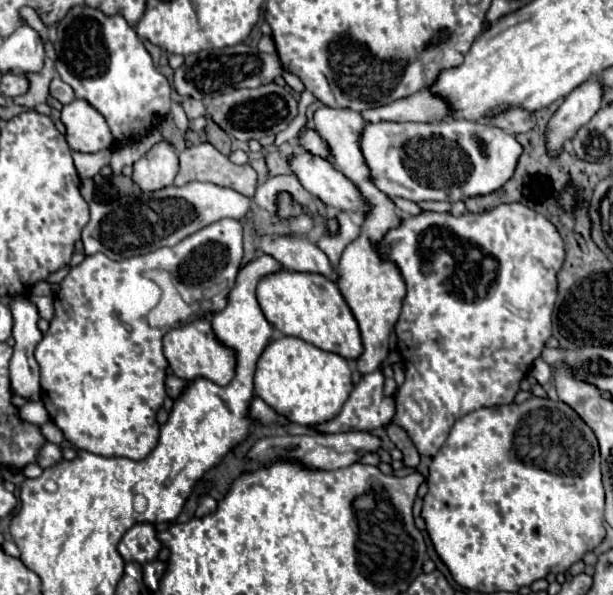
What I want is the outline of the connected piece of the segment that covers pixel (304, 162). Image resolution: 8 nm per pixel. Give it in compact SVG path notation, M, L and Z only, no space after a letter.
M309 151L293 153L289 157L289 167L301 185L325 205L331 205L339 211L369 211L369 205L363 201L359 191L355 191L355 185L325 157L313 155Z

